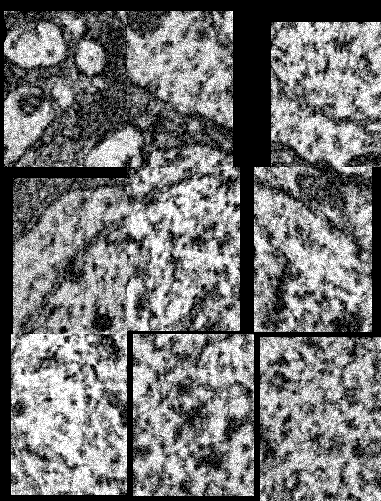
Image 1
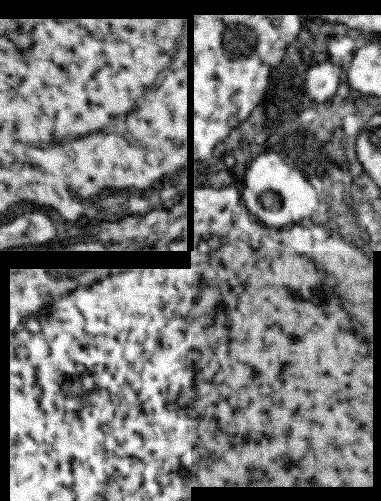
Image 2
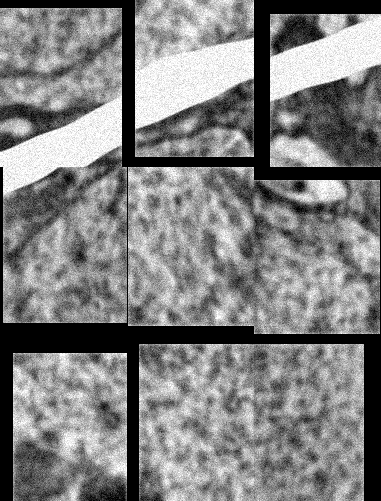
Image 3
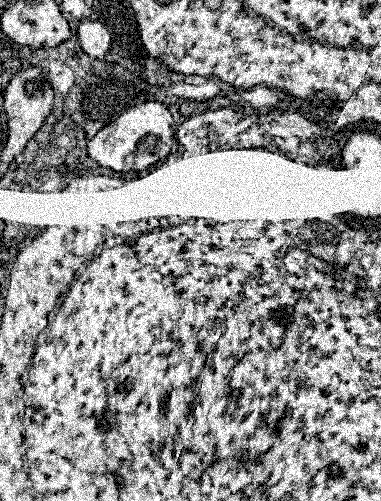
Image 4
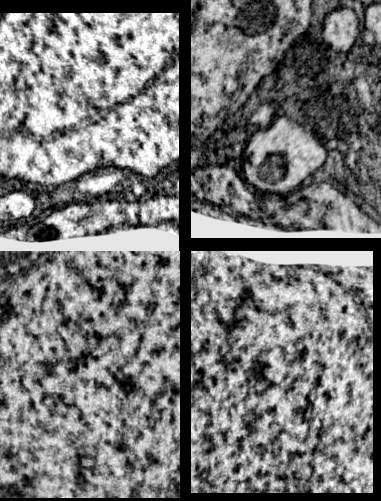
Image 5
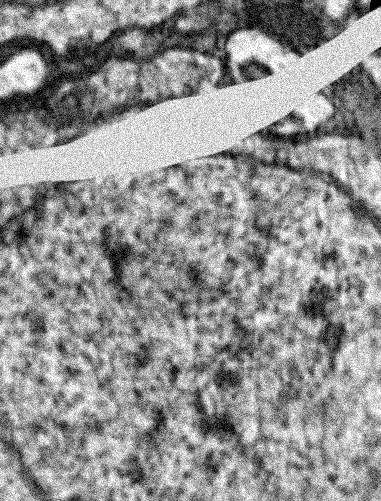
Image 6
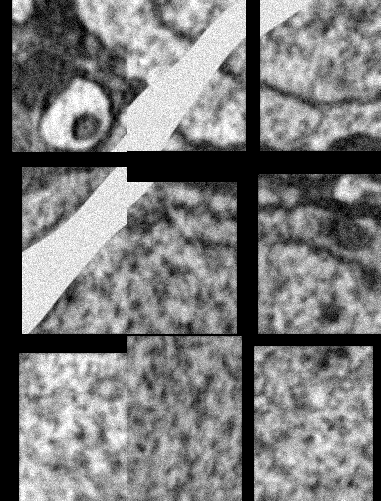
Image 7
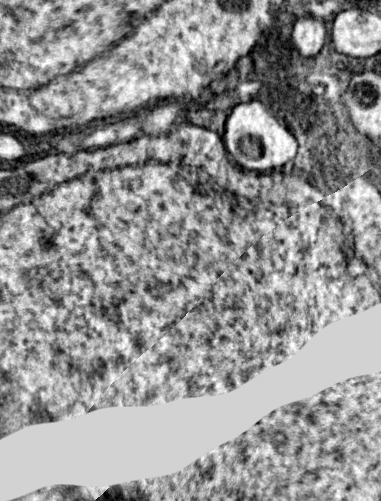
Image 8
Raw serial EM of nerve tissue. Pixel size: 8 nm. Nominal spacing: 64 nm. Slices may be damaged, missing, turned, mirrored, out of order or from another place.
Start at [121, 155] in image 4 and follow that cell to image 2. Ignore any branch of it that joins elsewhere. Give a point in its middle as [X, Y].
[277, 195]

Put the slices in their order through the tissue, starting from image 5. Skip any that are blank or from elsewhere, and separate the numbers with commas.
5, 3, 8, 7, 2, 1, 6, 4

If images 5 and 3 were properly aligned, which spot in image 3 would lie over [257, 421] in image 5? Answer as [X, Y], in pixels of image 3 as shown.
[259, 393]

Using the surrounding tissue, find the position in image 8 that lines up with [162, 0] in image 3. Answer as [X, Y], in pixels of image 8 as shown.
[163, 23]

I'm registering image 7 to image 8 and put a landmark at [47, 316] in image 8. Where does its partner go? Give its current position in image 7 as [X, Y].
[317, 394]

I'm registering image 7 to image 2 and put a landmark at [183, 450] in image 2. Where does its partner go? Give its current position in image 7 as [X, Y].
[204, 373]

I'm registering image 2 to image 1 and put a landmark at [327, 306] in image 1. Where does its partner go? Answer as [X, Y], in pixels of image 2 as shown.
[88, 373]

